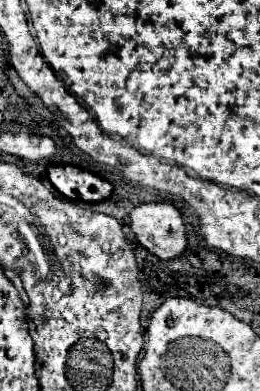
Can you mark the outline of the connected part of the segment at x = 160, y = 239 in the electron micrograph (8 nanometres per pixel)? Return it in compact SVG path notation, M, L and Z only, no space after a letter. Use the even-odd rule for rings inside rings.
M168 202L140 204L130 212L138 242L160 260L172 260L186 250L186 222L182 212Z

